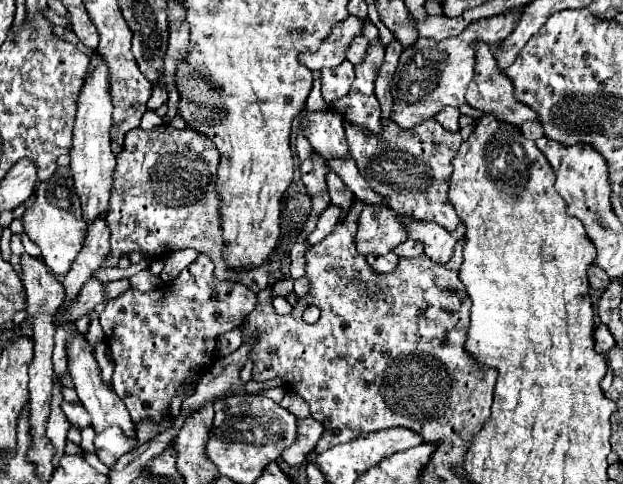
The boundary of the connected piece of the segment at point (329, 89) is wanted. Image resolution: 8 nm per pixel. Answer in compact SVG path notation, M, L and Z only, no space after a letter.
M342 61L338 67L322 69L322 97L324 101L336 101L344 97L350 91L350 85L354 81L354 65L348 61Z

